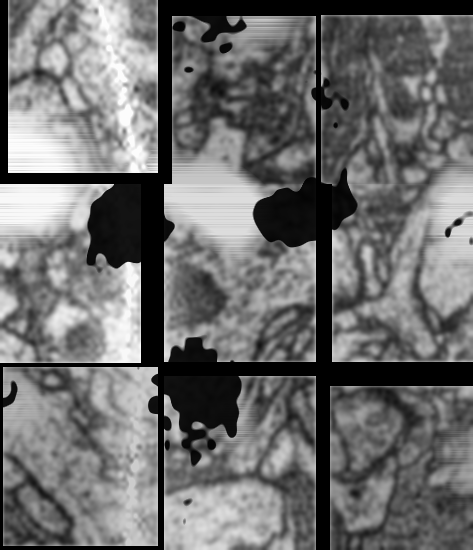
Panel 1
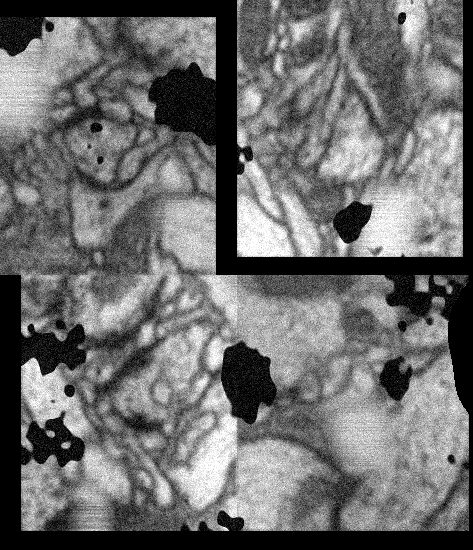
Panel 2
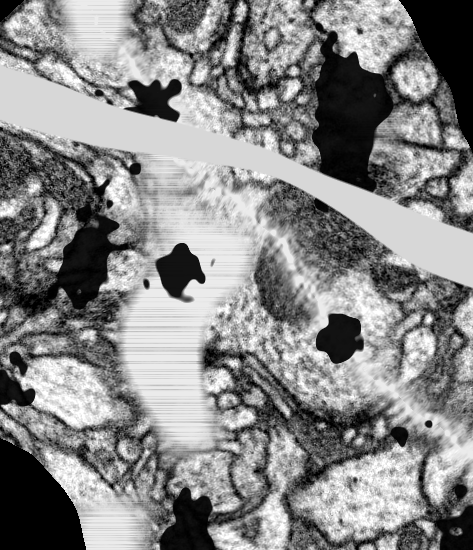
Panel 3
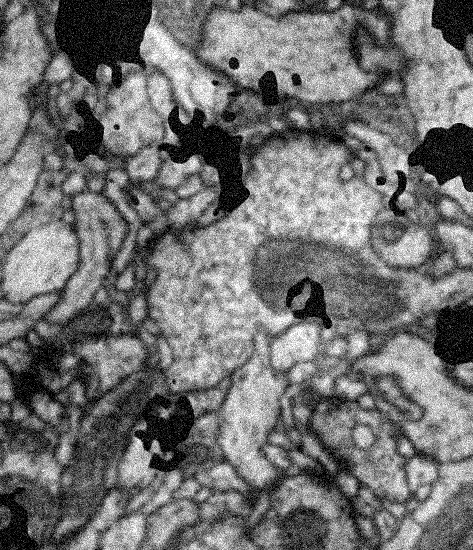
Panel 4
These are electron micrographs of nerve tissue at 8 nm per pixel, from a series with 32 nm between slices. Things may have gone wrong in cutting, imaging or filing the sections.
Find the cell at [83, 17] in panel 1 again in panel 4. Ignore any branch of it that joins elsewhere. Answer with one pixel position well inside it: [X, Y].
[385, 521]

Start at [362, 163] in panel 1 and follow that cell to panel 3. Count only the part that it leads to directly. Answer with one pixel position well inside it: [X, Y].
[121, 270]

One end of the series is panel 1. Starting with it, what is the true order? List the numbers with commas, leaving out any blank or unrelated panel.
1, 2, 4, 3

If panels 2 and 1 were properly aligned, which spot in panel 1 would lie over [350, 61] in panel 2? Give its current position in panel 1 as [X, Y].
[362, 129]

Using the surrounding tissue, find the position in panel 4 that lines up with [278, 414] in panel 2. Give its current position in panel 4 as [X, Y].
[322, 122]

